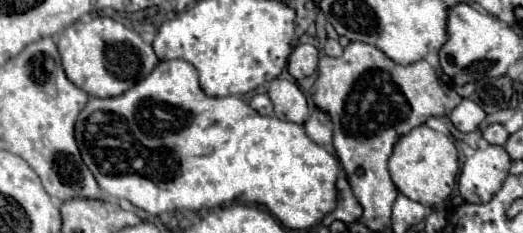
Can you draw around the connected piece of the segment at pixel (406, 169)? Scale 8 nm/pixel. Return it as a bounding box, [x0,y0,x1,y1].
[389,125,459,207]

